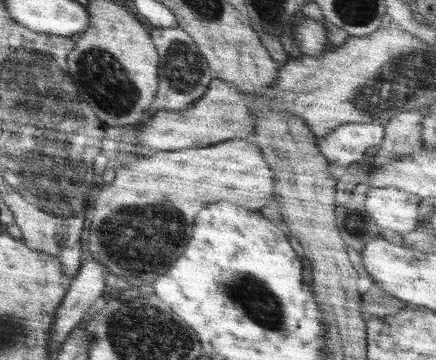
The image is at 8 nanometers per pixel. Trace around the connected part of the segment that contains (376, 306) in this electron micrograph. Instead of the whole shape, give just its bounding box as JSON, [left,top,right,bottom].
[362,284,410,320]

